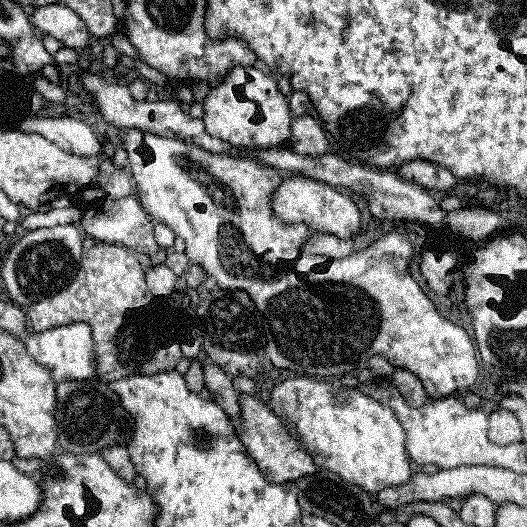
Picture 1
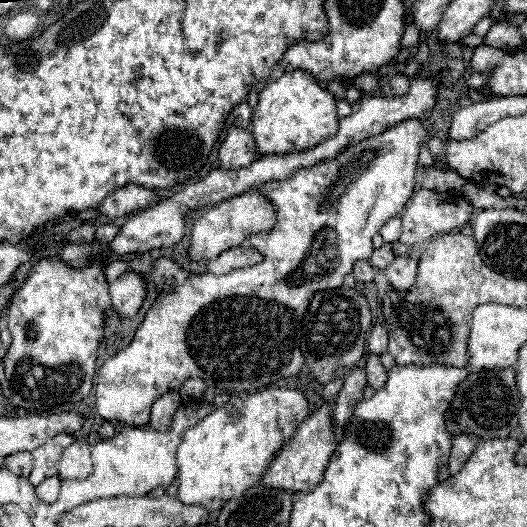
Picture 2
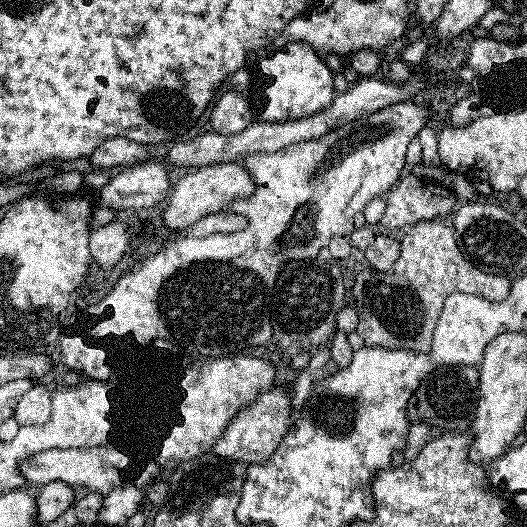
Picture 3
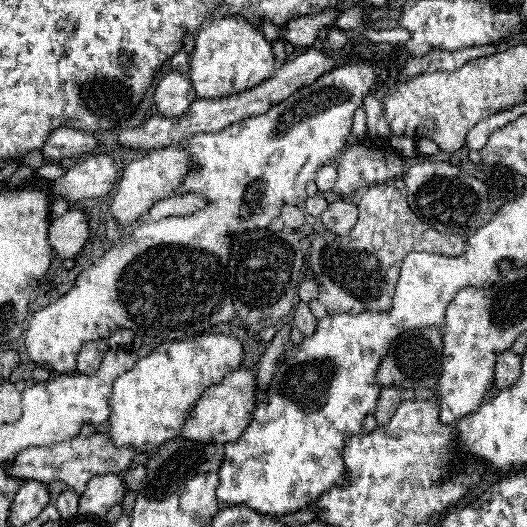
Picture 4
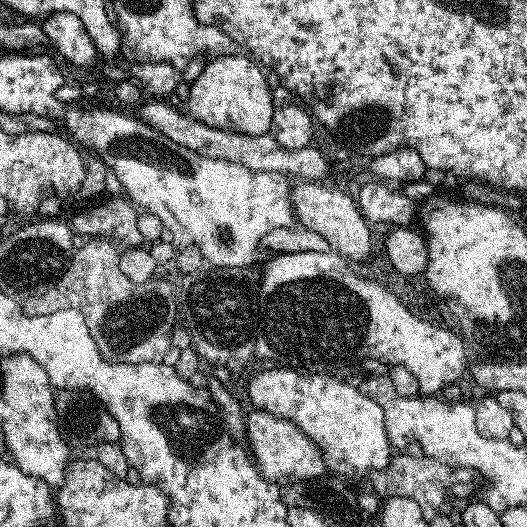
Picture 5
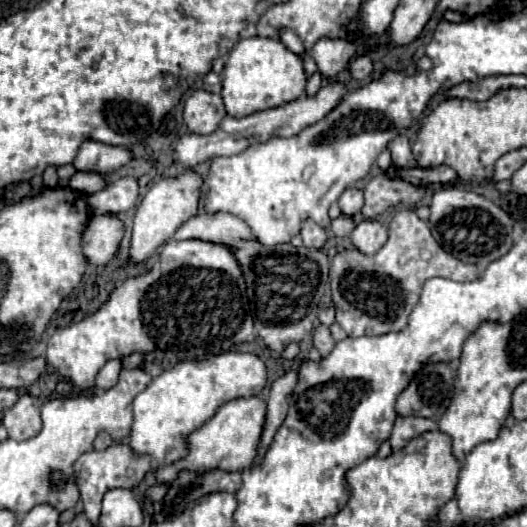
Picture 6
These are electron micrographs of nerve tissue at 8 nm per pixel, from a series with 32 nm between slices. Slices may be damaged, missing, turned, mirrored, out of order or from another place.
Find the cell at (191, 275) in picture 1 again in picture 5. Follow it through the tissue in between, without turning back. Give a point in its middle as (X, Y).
(189, 262)

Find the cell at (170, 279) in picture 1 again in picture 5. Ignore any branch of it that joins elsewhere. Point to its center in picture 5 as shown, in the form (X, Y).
(136, 264)

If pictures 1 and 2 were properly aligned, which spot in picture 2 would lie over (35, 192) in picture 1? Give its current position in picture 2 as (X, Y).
(514, 173)

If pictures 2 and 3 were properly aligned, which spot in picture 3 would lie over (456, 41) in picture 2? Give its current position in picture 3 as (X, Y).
(459, 31)

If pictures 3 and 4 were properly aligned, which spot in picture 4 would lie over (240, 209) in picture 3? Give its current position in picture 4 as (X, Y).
(192, 190)

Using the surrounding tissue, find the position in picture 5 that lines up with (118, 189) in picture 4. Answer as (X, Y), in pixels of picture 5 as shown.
(358, 217)

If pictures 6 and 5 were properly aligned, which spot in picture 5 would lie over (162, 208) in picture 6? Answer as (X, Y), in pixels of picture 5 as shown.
(339, 219)

